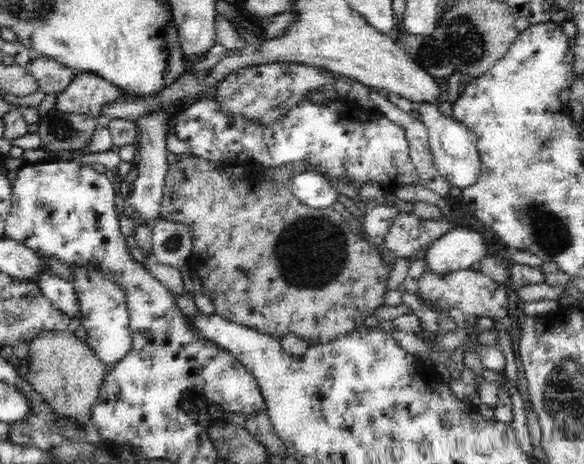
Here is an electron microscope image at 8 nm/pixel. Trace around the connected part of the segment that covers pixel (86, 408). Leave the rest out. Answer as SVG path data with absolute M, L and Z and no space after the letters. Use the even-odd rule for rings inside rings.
M68 329L47 330L29 342L29 355L26 358L28 376L25 378L37 393L44 396L55 414L76 422L91 421L92 409L98 404L107 373L106 365L86 342L70 334Z

